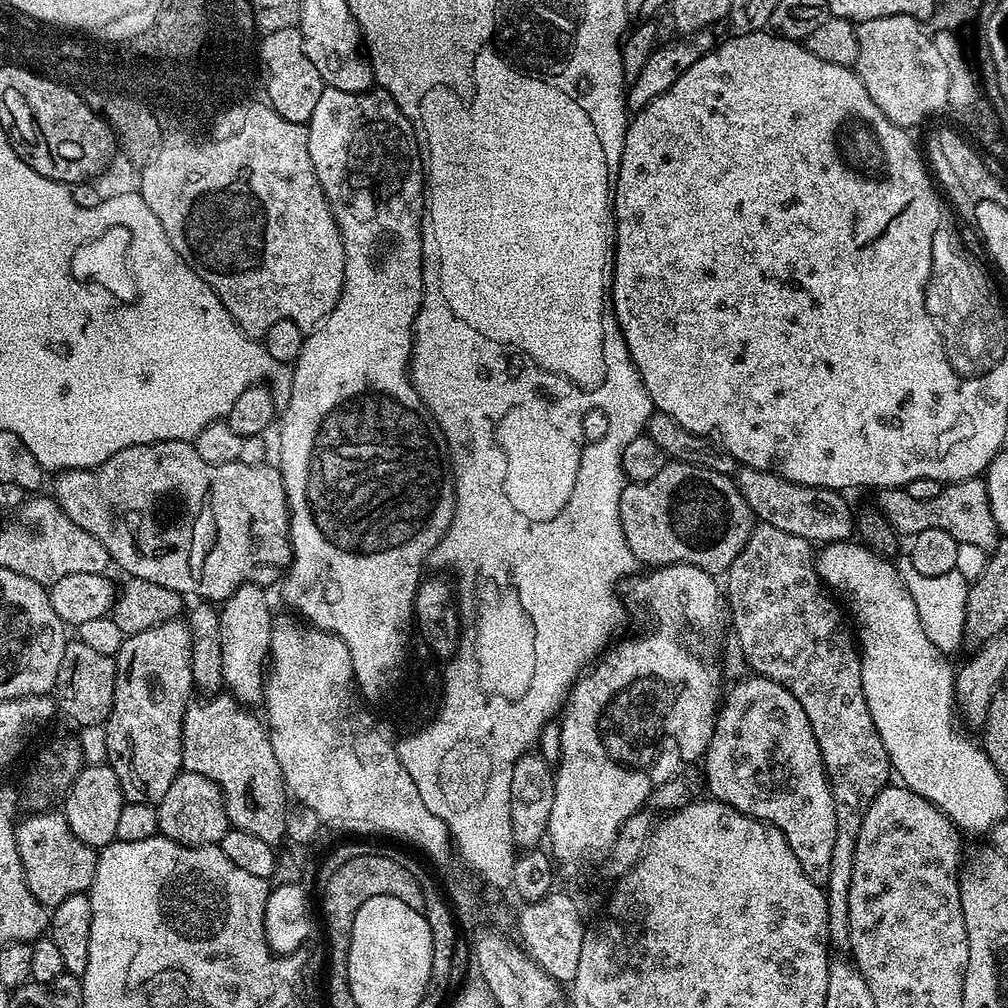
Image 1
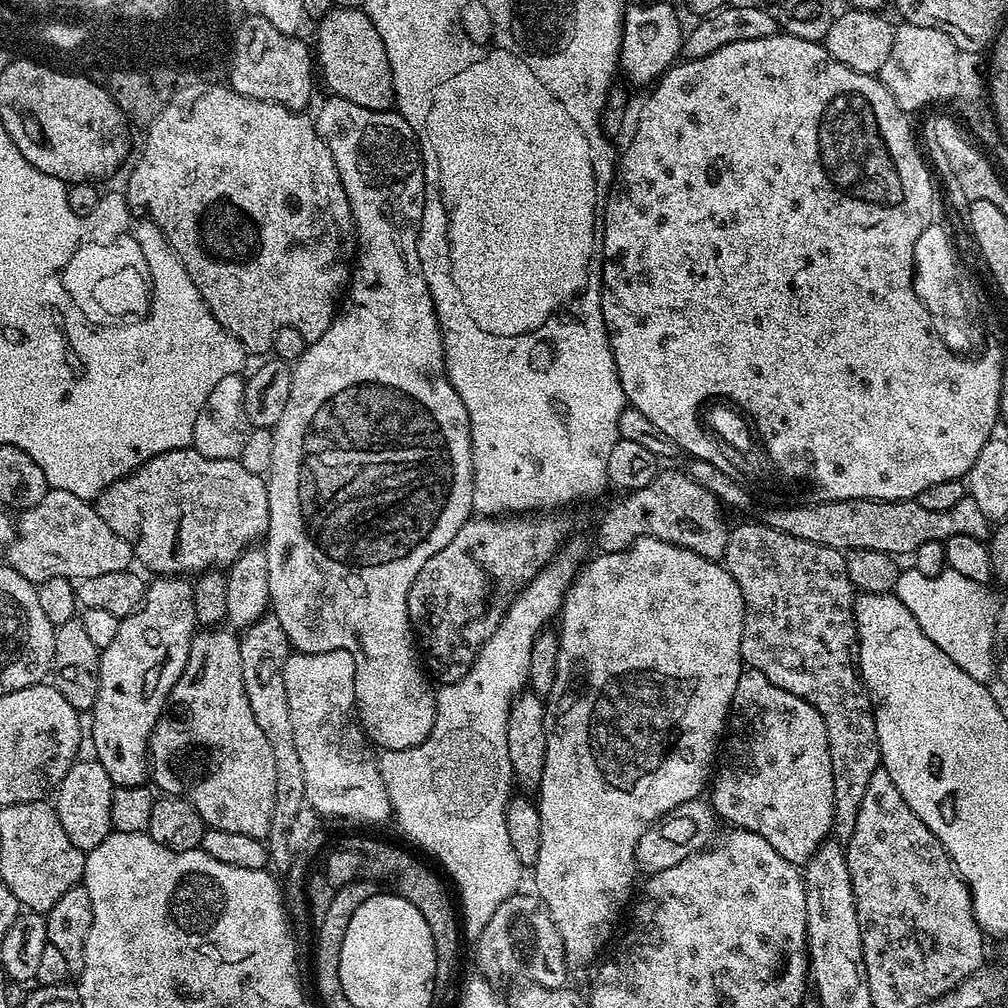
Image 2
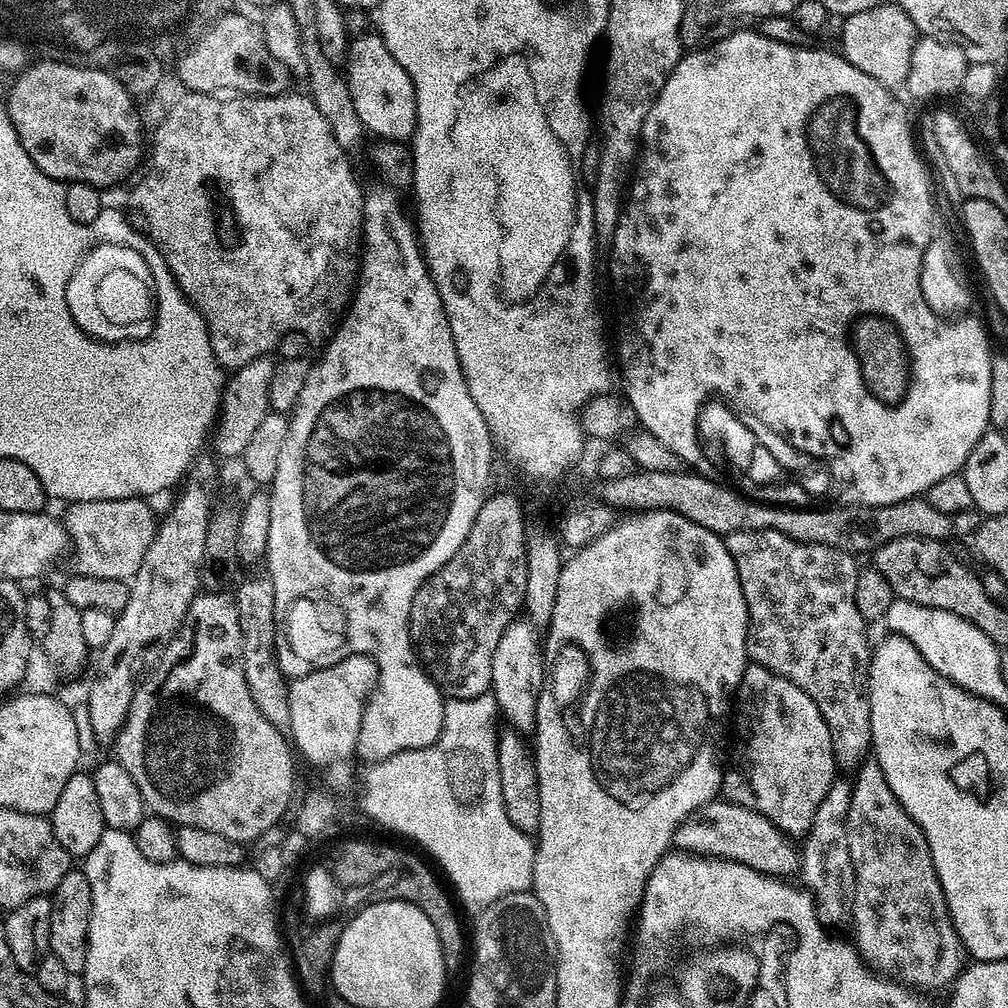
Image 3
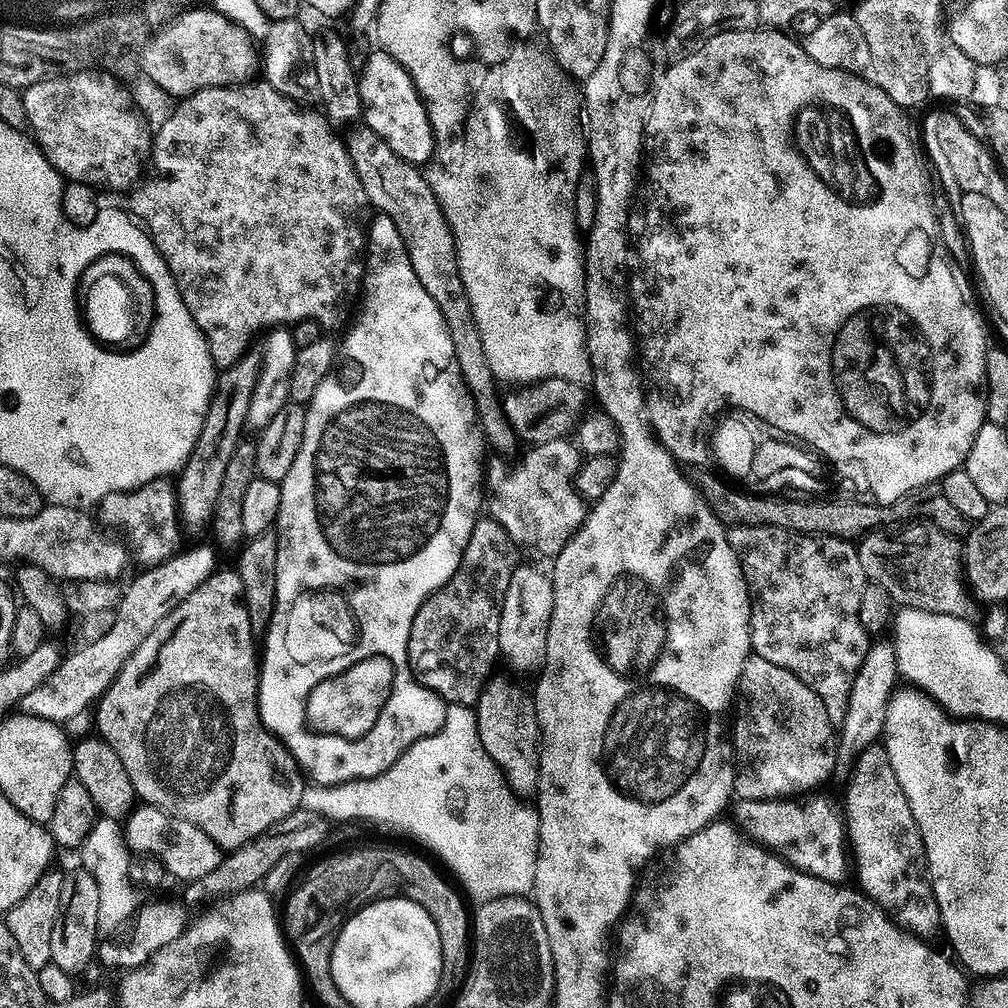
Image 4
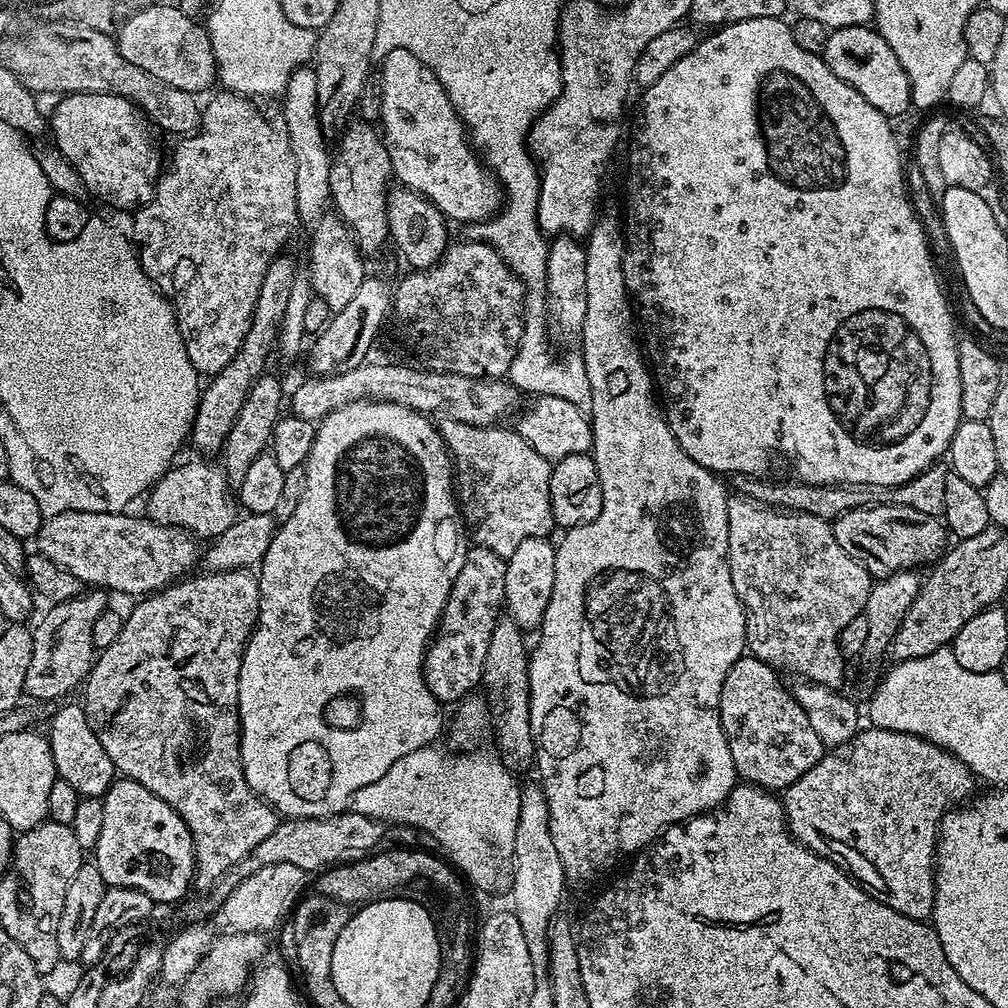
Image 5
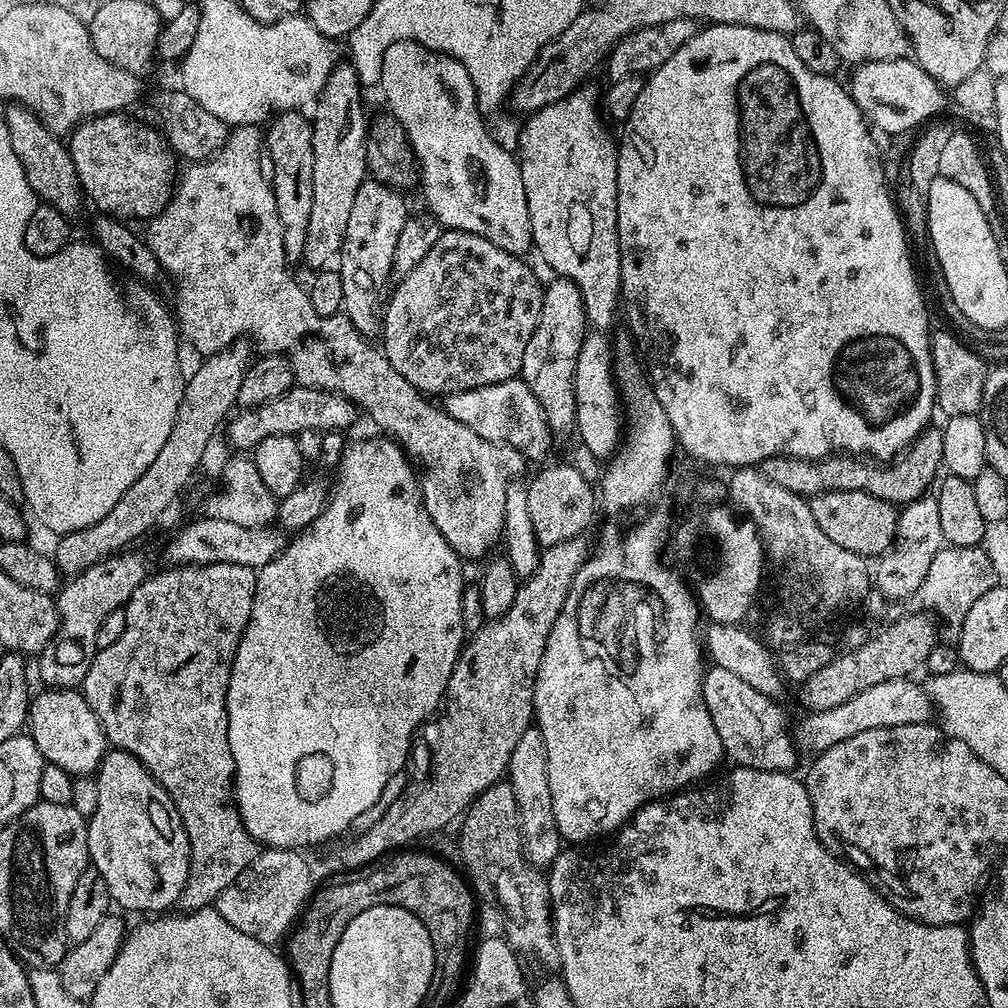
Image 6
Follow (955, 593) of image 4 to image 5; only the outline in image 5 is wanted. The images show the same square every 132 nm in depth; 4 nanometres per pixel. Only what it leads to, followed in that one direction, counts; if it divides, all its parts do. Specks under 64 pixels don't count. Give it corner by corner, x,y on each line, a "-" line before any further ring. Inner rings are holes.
887,502
850,510
836,517
831,525
838,546
842,546
842,550
846,550
846,554
850,554
850,558
854,558
854,562
863,566
873,578
912,570
917,567
915,564
931,565
943,557
946,551
944,539
950,536
941,517

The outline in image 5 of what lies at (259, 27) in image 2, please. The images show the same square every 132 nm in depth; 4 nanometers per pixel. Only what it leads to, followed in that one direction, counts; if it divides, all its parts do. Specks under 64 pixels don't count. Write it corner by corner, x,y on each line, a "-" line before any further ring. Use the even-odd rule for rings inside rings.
153,2
150,7
135,12
119,25
114,39
116,49
127,61
141,67
146,74
168,86
193,94
200,94
217,79
216,59
212,57
212,43
203,23
187,16
175,3

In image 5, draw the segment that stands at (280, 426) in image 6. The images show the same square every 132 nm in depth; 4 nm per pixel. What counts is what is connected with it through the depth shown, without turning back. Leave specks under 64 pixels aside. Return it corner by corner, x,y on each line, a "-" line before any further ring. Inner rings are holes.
363,363
338,374
308,377
293,394
291,391
291,413
316,424
342,406
355,401
374,400
406,406
427,416
438,414
437,417
457,421
459,424
486,428
499,425
502,418
513,413
514,416
522,399
516,385
504,378
478,380
448,372
432,372
415,367
412,369
402,364
370,363

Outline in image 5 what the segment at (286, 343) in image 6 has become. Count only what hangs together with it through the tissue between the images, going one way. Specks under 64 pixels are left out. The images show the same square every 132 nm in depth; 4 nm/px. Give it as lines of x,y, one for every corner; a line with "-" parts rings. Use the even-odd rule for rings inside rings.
227,90
221,91
221,96
216,96
212,101
209,102
208,105
204,104
201,114
200,114
200,125
199,129
193,132
191,135
185,135
180,145
176,148
176,157
172,160
172,172
165,171
163,175
161,175
160,180
156,184
156,193
154,194
154,198
149,204
145,204
142,208
135,209
134,215
136,216
132,220
132,232
130,231
131,239
134,241
135,247
138,249
138,255
140,257
140,265
142,266
142,270
146,275
148,275
149,280
155,284
157,290
165,296
168,300
169,304
172,306
172,314
175,317
175,323
178,326
178,330
182,334
182,342
186,346
186,354
190,358
190,362
194,366
194,370
204,378
211,378
216,375
216,373
221,372
223,368
230,362
230,358
234,358
234,354
238,354
238,346
242,346
242,338
246,338
246,330
250,326
250,322
252,321
252,311
254,310
254,306
256,305
256,299
258,298
258,290
262,286
262,278
266,274
266,270
270,266
270,262
275,256
281,255
284,243
287,242
288,239
292,236
292,231
295,228
298,228
298,217
296,214
296,187
294,186
294,158
290,154
290,145
288,144
287,135
279,127
276,128
271,124
270,121
267,120
266,117
263,116
262,113
259,112
258,109
255,108
253,101
251,99
235,95
-
441,419
438,427
448,453
452,455
454,487
460,505
460,514
470,533
470,540
477,548
494,550
494,554
507,558
518,550
526,538
547,537
554,528
550,506
550,474
553,461
538,454
534,447
516,430
505,426
482,426
459,424
457,421

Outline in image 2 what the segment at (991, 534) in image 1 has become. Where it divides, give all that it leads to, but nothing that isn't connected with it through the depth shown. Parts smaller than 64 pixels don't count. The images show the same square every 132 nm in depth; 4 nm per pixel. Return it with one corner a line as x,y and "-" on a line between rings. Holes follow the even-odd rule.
970,498
950,506
950,510
937,512
926,510
916,499
800,502
797,508
772,508
762,520
794,538
806,538
806,542
818,542
841,550
882,550
887,556
897,558
913,554
924,542
943,542
960,534
987,541
990,533
990,521

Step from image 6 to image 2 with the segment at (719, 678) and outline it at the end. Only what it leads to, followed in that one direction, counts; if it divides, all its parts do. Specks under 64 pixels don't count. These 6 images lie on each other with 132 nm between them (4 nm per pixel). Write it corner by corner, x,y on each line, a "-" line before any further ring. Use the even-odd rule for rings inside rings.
741,671
738,686
734,690
732,708
728,711
726,735
723,737
722,747
719,749
718,759
715,761
714,771
710,777
710,792
711,788
710,803
721,821
729,820
729,825
745,828
766,838
766,842
770,842
770,846
774,846
774,850
778,850
778,854
782,854
782,858
786,858
786,862
797,866
807,864
811,856
818,850
818,846
822,846
833,831
834,774
830,766
830,746
826,734
826,722
822,722
822,714
818,714
818,710
814,710
814,706
810,706
810,702
790,694
790,690
782,690
782,686
774,686
774,682
770,682
770,678
766,678
761,672

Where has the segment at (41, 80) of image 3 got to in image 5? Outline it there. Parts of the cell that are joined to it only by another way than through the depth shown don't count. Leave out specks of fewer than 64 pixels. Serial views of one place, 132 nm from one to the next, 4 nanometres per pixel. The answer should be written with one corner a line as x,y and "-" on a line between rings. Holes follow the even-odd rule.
70,92
56,100
56,109
50,112
50,136
54,146
72,163
93,197
97,196
112,208
135,210
149,204
156,193
156,184
161,178
160,152
152,137
153,125
144,112
126,98
114,94

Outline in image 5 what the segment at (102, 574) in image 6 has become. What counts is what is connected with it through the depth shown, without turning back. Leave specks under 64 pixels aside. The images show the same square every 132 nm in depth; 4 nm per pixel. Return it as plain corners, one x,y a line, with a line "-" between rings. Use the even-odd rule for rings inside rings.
88,590
83,594
76,596
73,600
67,600
66,602
62,602
61,604
52,604
49,607
49,612
45,614
44,617
41,618
37,624
34,624
32,628
32,637
34,638
34,654
30,657
30,670
26,670
26,680
24,682
24,692
27,695
32,695
36,700
56,700
59,701
61,698
59,696
64,696
67,692
72,692
81,687
84,681
88,678
88,672
92,669
92,665
94,663
94,649
92,647
92,635
94,634
94,622
98,618
98,614
102,614
109,607
108,599
110,599
109,593
104,590

